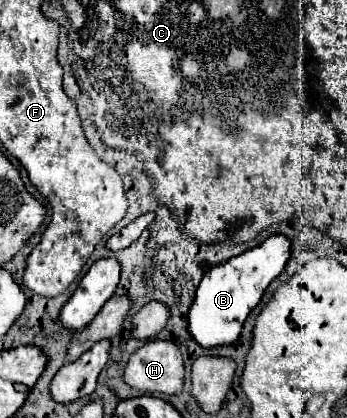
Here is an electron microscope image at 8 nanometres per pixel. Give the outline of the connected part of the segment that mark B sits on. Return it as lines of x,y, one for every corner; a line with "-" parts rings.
282,234
270,236
260,246
222,262
220,266
212,266
212,270
204,272
200,286
196,288
194,302
188,310
188,332
202,348
216,348
236,342
240,336
242,324
246,316
256,308
262,300
268,284
284,270
290,258
290,240

